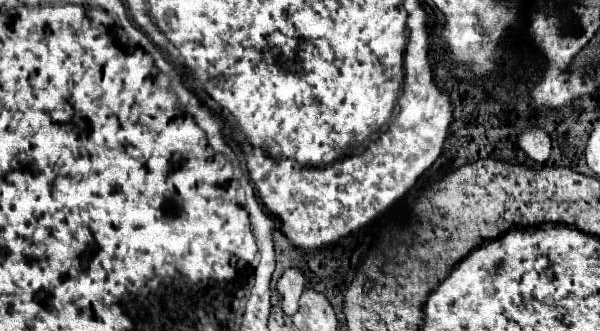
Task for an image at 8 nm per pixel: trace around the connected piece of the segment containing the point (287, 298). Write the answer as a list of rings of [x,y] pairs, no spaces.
[[[294,265],[284,271],[284,275],[278,281],[278,293],[282,297],[282,309],[286,315],[294,315],[298,307],[298,297],[304,291],[304,273]]]

